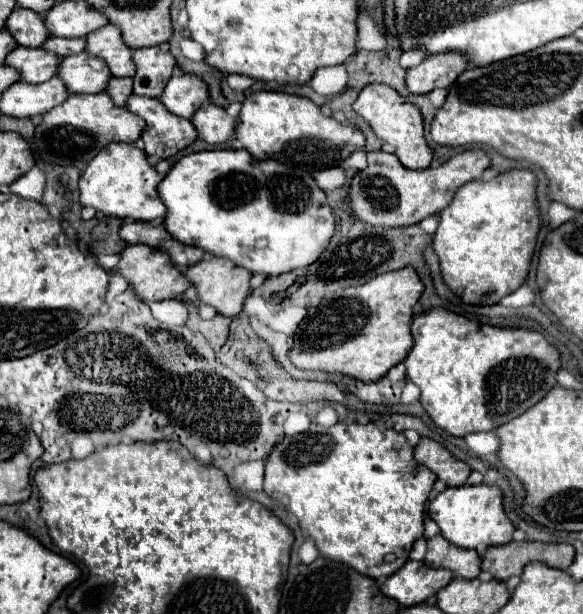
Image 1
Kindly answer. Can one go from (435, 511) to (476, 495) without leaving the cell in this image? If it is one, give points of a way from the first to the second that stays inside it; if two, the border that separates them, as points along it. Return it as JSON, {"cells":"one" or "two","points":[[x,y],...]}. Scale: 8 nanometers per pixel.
{"cells":"one","points":[[460,503],[471,493]]}

